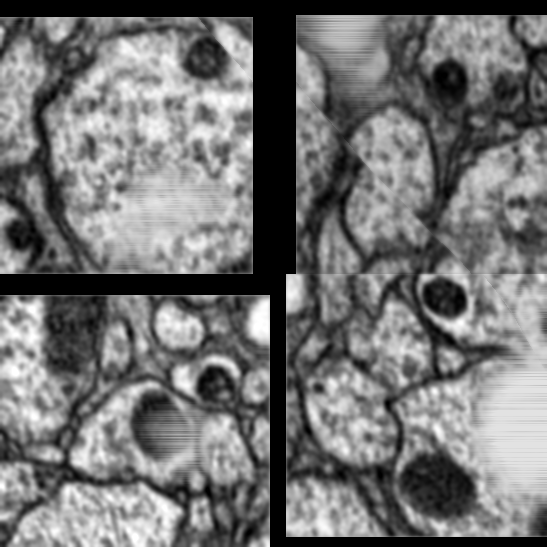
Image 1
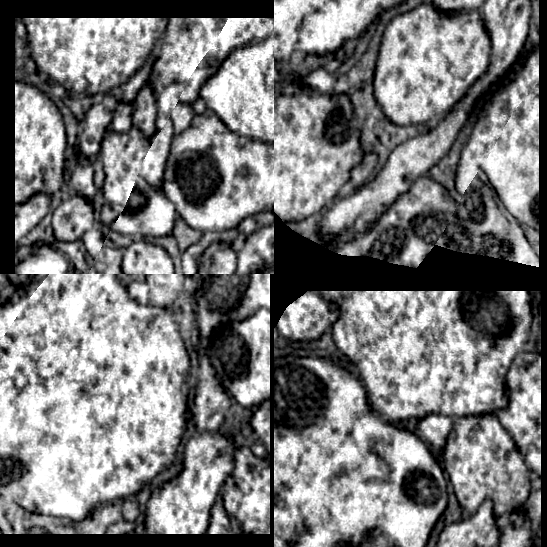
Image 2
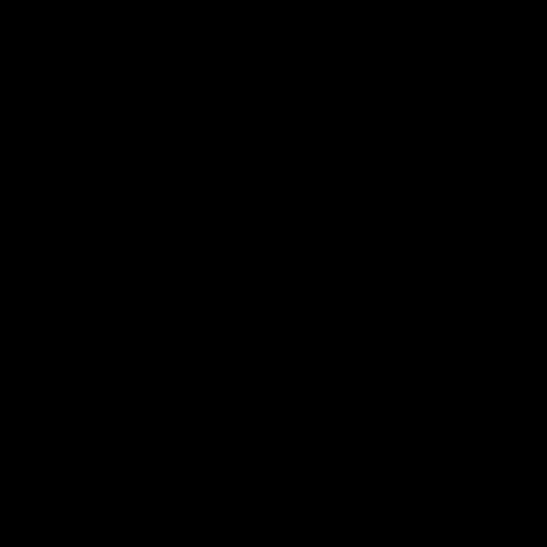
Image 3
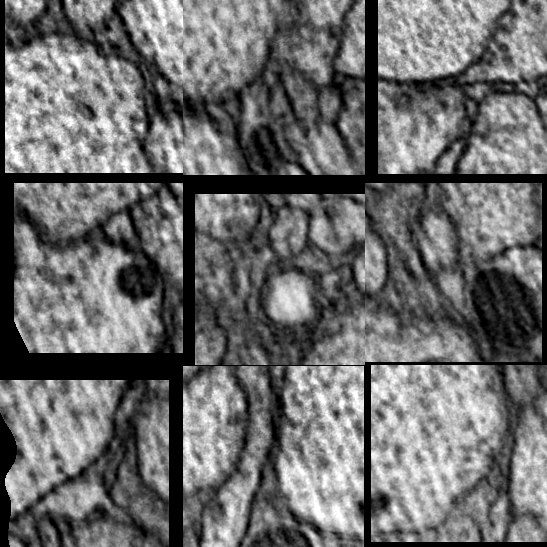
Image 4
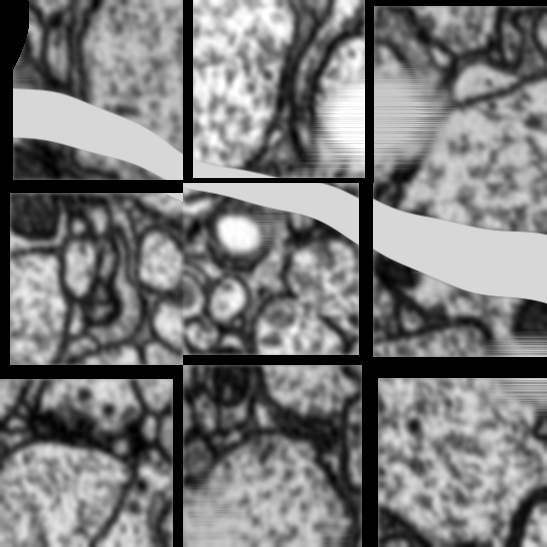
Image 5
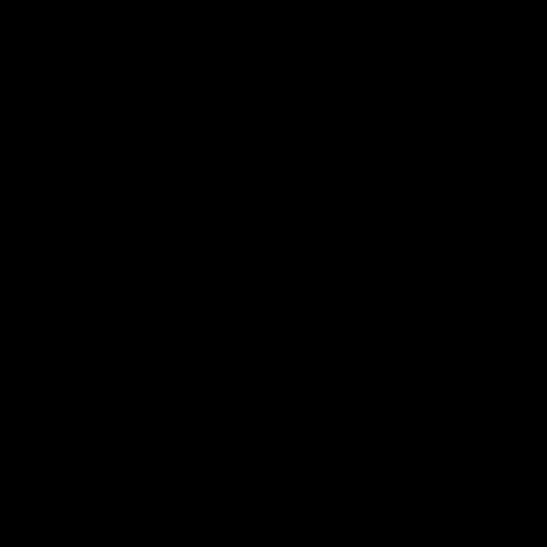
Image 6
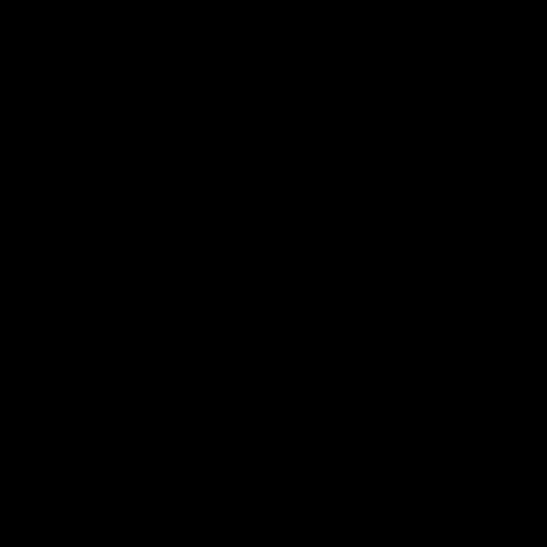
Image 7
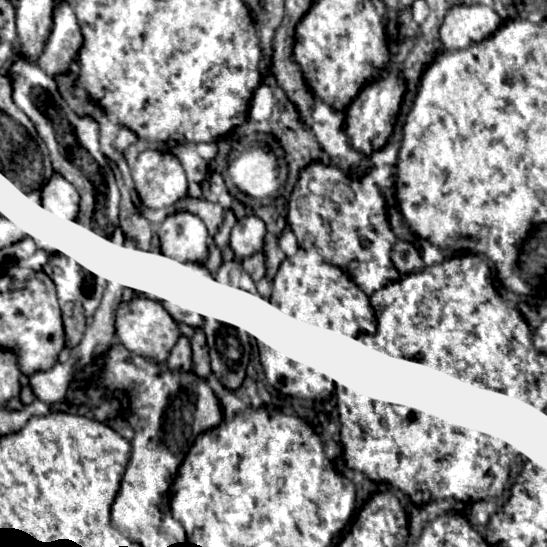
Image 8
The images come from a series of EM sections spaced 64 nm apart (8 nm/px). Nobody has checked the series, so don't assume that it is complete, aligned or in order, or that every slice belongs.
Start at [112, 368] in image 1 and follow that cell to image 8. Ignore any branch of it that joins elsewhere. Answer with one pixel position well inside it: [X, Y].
[61, 204]

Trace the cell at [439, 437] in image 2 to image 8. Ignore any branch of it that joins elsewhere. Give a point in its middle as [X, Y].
[405, 257]

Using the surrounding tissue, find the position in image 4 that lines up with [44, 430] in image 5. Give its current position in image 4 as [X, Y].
[444, 87]

